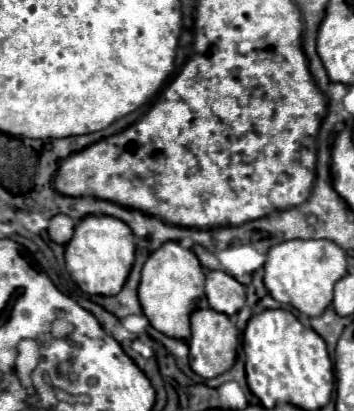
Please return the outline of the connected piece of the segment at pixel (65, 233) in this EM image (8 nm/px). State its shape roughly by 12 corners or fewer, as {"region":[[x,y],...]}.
{"region":[[69,216],[49,220],[49,238],[67,244],[73,236],[75,222]]}

